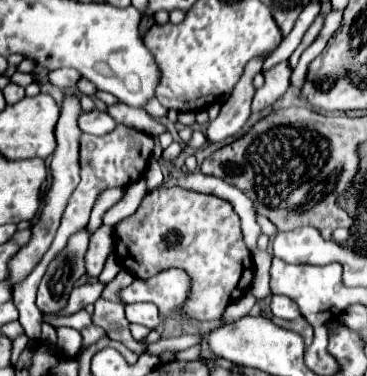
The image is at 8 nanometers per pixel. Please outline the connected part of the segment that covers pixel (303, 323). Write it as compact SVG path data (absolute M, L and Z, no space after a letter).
M272 317L272 321L274 321L276 325L280 325L280 327L284 327L284 329L298 331L298 333L304 337L306 345L310 345L310 343L312 343L312 325L310 325L304 317L298 317L298 319L294 319L294 321L282 321L282 319Z

